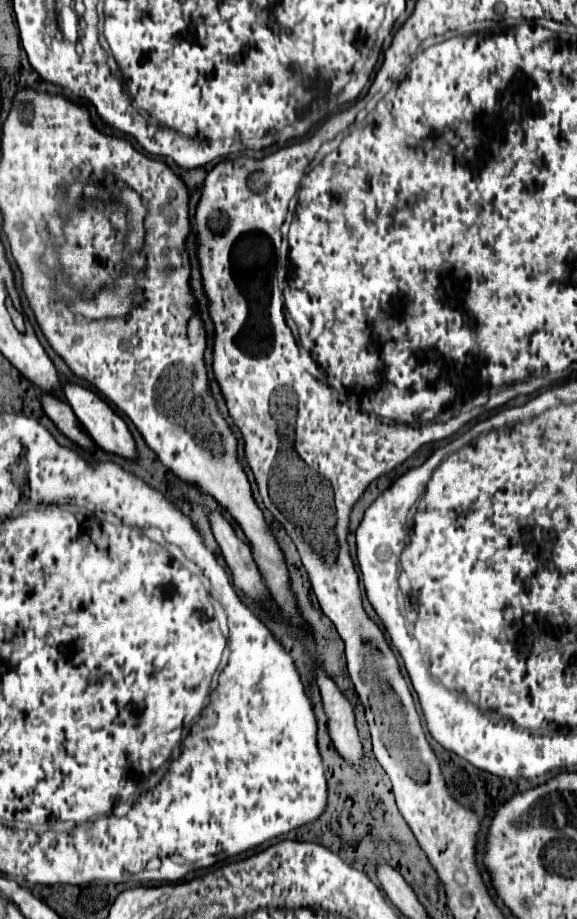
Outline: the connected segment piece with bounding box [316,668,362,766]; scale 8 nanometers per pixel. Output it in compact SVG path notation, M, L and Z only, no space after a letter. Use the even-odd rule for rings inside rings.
M318 668L316 680L320 686L324 710L328 716L328 732L336 746L336 750L350 762L358 764L362 754L362 744L354 726L354 714L350 702L342 696L342 692L336 688L336 684Z

